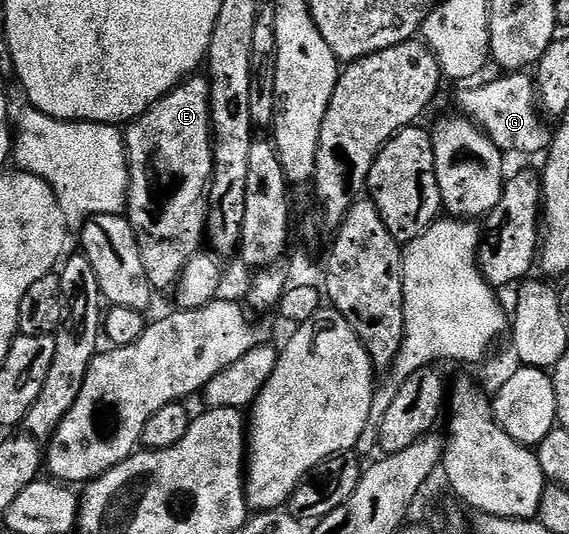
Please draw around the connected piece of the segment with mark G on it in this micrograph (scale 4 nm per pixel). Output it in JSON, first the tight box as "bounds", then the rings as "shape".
{"bounds":[458,71,553,155],"shape":[[[520,71],[499,76],[503,77],[488,85],[465,90],[459,97],[458,112],[468,121],[474,121],[504,154],[511,155],[514,149],[519,153],[546,154],[551,148],[553,129],[550,124],[546,125],[548,122],[537,104],[537,90],[532,74]]]}

